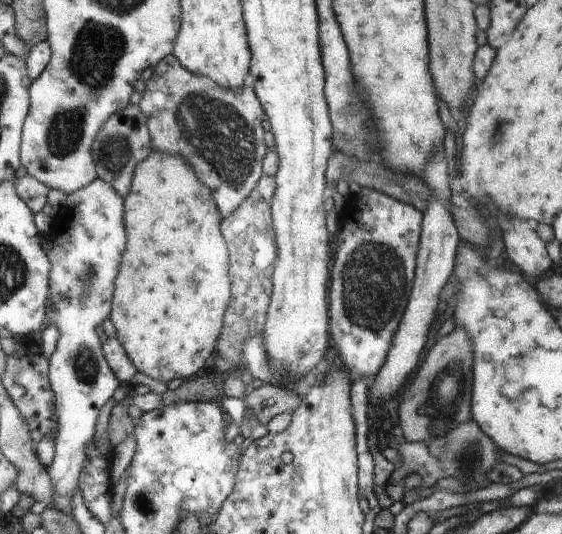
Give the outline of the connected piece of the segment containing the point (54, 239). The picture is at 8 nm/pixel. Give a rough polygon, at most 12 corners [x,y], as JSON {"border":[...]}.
{"border":[[98,178],[54,218],[49,315],[55,509],[69,517],[100,413],[128,247],[126,198]]}

